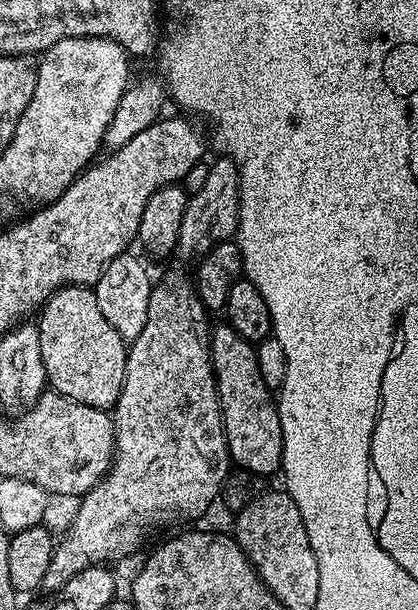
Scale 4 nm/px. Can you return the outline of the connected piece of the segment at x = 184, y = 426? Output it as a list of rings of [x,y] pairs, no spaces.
[[[171,271],[163,280],[156,282],[151,289],[149,297],[148,320],[144,329],[137,338],[129,343],[127,348],[127,372],[124,375],[124,385],[120,391],[120,397],[113,408],[113,422],[115,424],[115,458],[111,461],[111,468],[107,470],[103,480],[86,495],[78,500],[79,508],[67,527],[67,532],[55,545],[53,557],[49,557],[49,569],[45,569],[42,590],[47,593],[62,592],[63,586],[77,573],[96,565],[106,564],[106,559],[123,559],[131,555],[147,539],[147,534],[154,527],[167,527],[171,519],[195,519],[203,515],[211,507],[211,502],[220,498],[223,484],[226,483],[229,472],[232,470],[231,454],[227,448],[227,438],[223,428],[223,411],[219,408],[219,391],[215,387],[215,370],[211,364],[211,329],[212,324],[207,323],[209,312],[203,306],[201,297],[195,289],[192,276],[182,275],[179,271]]]

